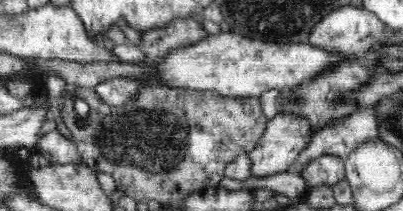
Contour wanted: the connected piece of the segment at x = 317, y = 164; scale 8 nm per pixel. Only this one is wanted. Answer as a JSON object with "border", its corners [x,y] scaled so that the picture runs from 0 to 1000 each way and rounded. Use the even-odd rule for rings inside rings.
{"border":[[[824,735],[779,749],[744,829],[769,891],[797,877],[821,886],[859,844],[854,758]]]}

